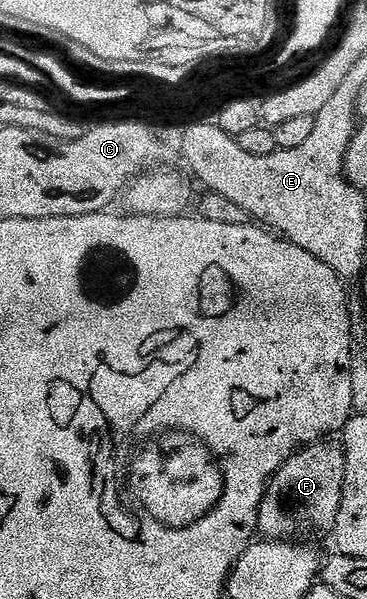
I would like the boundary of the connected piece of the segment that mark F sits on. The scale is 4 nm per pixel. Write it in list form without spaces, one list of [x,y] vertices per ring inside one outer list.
[[[320,439],[314,445],[304,445],[271,476],[259,508],[258,532],[264,538],[295,543],[300,539],[311,539],[307,537],[314,533],[330,534],[334,530],[345,487],[345,455],[338,444],[330,445],[331,443],[330,440]]]

